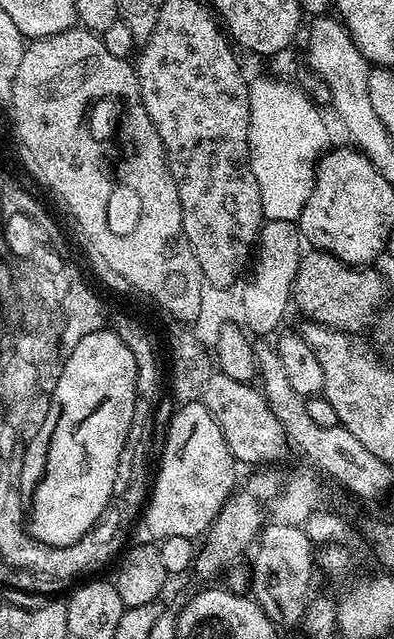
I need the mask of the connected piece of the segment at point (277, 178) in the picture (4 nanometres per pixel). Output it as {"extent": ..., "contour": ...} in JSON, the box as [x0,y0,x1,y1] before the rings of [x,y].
{"extent":[249,78,328,223],"contour":[[[259,78],[256,82],[250,83],[251,91],[249,92],[249,152],[251,153],[251,171],[253,176],[257,176],[257,188],[261,188],[261,208],[263,209],[263,217],[266,221],[285,220],[293,223],[298,223],[301,212],[305,208],[305,204],[309,200],[309,192],[313,192],[315,187],[315,172],[317,163],[323,157],[325,151],[328,149],[327,143],[327,126],[323,123],[323,118],[320,107],[315,105],[310,98],[307,98],[306,92],[299,89],[298,86],[292,84],[290,81],[278,82],[275,78]]]}

